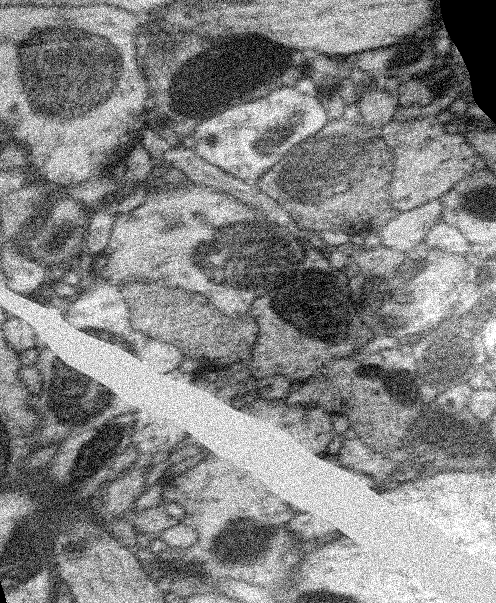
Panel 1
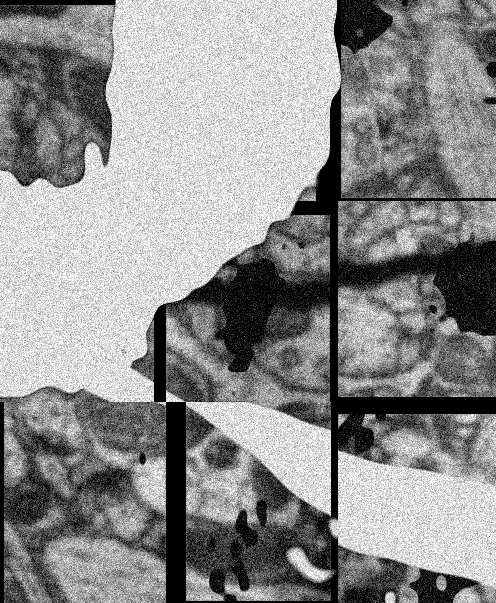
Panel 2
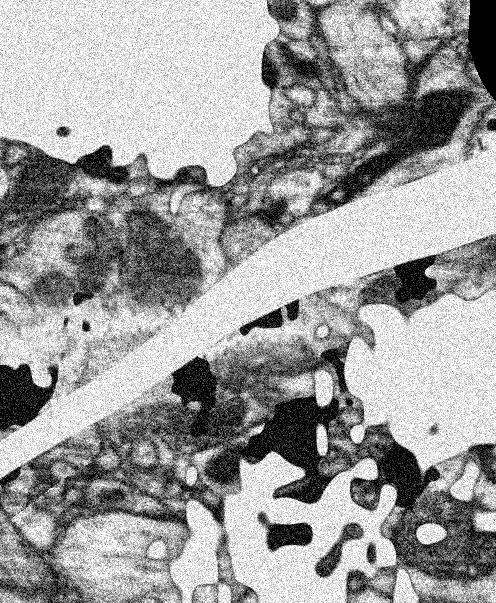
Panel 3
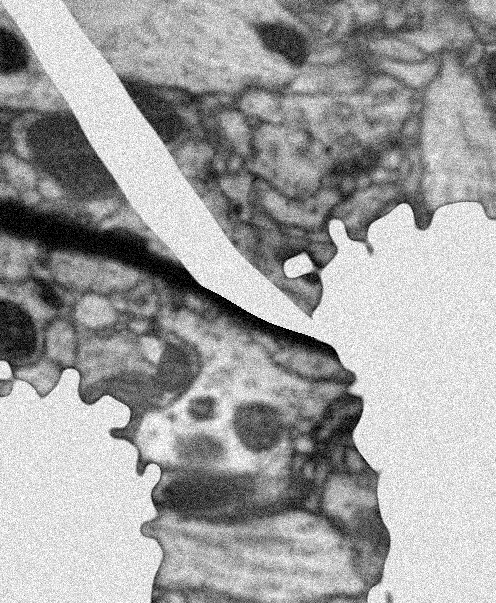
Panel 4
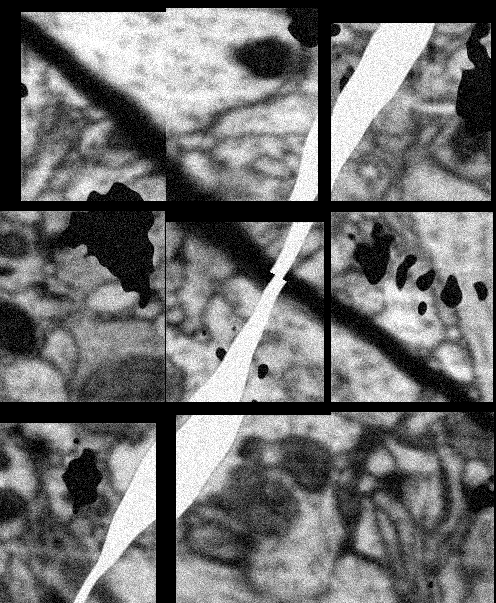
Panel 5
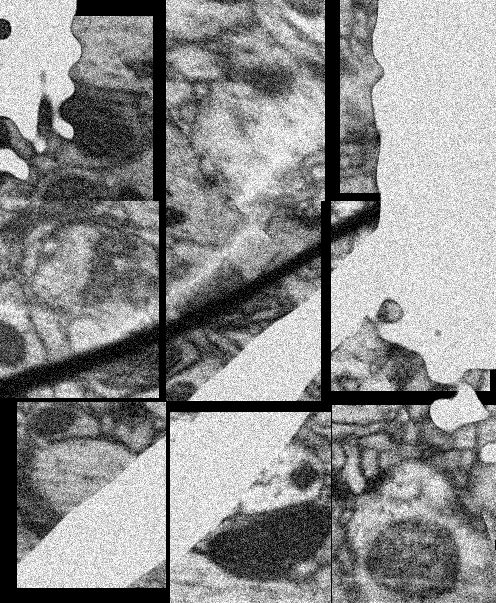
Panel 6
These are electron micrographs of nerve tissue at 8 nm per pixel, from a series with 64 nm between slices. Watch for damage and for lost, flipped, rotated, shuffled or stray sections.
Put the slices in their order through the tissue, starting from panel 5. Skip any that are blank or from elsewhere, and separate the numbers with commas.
5, 4, 2, 6, 1, 3

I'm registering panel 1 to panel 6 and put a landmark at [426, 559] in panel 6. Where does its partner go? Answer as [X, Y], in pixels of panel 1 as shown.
[57, 70]

